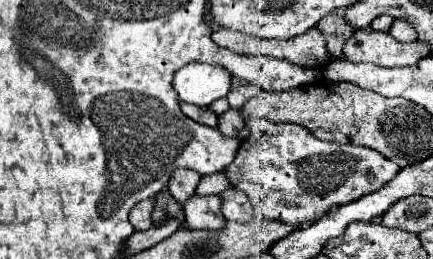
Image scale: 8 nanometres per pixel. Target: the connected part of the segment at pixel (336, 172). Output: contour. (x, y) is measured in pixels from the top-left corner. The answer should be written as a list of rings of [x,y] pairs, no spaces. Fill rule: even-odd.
[[[250,118],[248,126],[250,126],[252,134],[250,134],[250,138],[246,138],[240,144],[236,158],[224,170],[224,176],[228,178],[230,186],[246,192],[250,196],[254,208],[270,220],[282,220],[282,222],[290,222],[290,224],[302,228],[306,224],[312,224],[314,220],[320,220],[332,206],[342,206],[342,204],[354,202],[360,196],[380,190],[400,170],[398,164],[384,158],[380,152],[376,152],[372,148],[354,146],[354,144],[322,142],[298,124],[276,124],[266,118]]]

